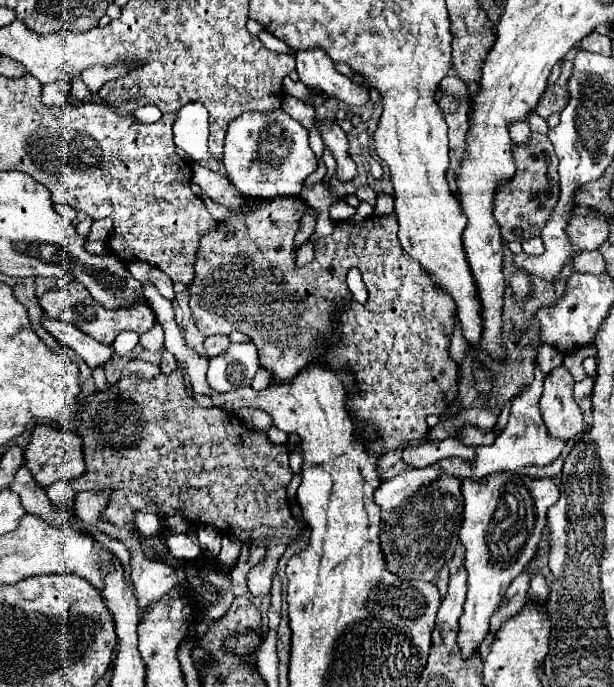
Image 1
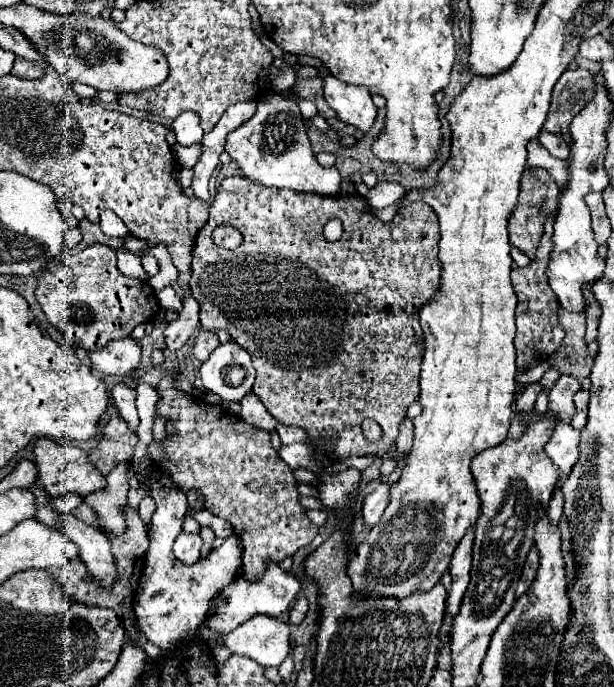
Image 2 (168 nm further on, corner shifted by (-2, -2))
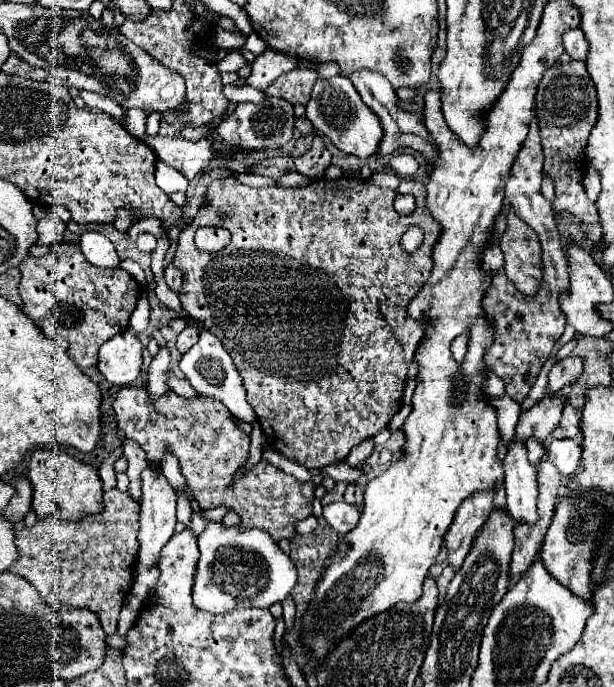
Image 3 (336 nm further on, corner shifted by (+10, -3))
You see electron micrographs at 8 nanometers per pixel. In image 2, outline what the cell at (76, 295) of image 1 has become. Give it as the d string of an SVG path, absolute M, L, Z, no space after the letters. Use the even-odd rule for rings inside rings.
M90 245L84 251L70 255L56 267L38 273L36 301L40 303L46 319L68 339L68 343L72 347L82 347L86 351L98 351L106 347L106 343L112 339L128 337L136 325L154 319L160 311L152 287L142 279L122 275L120 269L116 267L116 251L106 245Z

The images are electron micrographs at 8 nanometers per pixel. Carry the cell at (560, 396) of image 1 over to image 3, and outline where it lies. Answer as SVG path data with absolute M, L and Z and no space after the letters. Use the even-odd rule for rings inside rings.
M568 356L556 362L548 374L548 394L556 396L566 384L572 384L582 374L582 360L576 356Z

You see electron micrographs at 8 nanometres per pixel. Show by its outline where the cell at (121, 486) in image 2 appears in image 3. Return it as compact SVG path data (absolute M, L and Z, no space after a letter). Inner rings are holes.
M116 448L98 468L98 474L100 474L100 480L102 480L102 490L110 490L110 488L116 488L116 472L114 472L114 462L116 458L122 454L122 448Z

